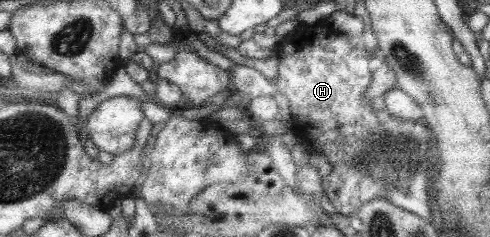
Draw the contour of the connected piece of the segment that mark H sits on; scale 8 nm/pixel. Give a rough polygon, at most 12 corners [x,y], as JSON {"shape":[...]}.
{"shape":[[327,21],[276,43],[290,129],[343,216],[430,221],[422,121],[364,101],[372,58]]}

